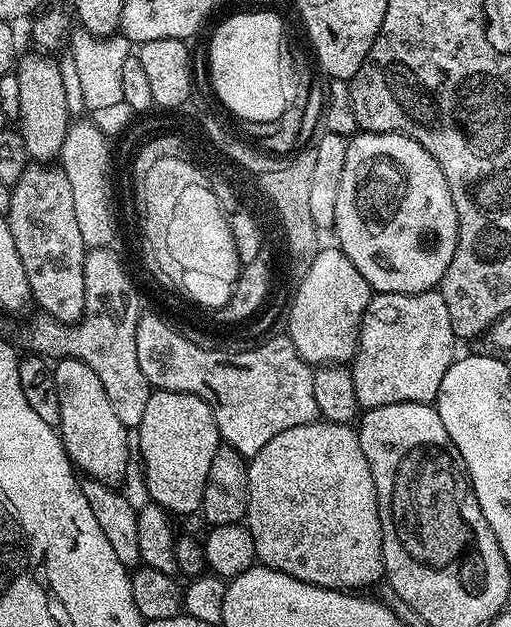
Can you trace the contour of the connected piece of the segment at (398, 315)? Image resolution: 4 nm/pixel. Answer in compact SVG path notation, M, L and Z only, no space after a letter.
M441 292L429 293L379 293L370 298L362 316L362 332L358 334L358 352L352 362L356 399L363 410L395 405L401 401L430 403L440 391L440 383L448 367L456 360L456 338L452 319L448 319L448 303Z

